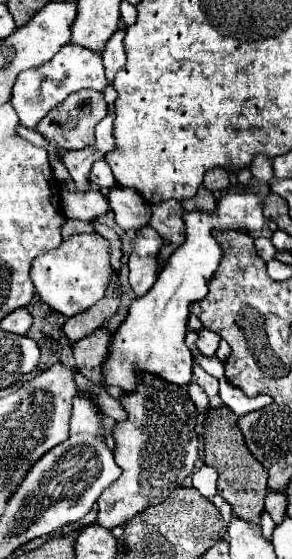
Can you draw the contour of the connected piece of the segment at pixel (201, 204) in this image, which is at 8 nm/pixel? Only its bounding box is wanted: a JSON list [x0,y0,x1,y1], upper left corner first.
[182,186,216,212]

